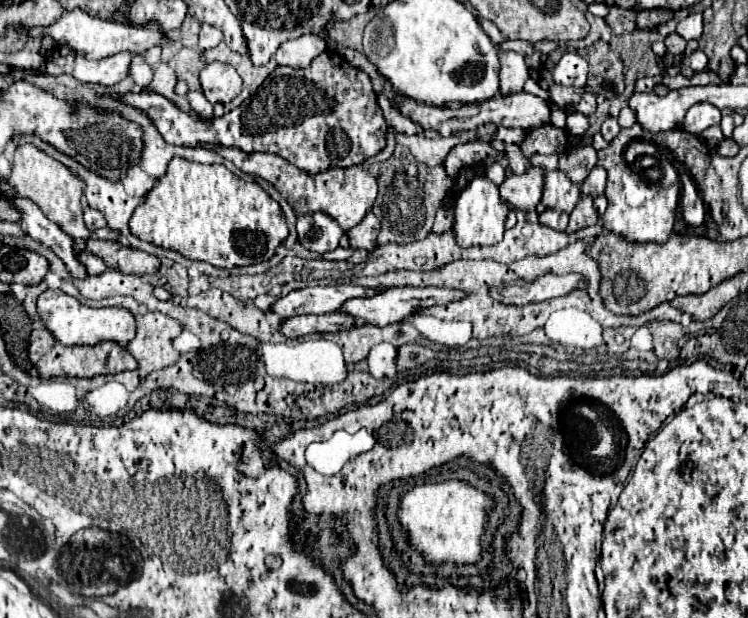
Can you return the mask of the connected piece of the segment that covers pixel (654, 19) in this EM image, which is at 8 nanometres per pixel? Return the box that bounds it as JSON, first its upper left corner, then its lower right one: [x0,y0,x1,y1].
[636,9,674,29]

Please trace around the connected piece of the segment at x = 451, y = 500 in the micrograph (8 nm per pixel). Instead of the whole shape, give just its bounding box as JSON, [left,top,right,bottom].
[398,481,492,563]

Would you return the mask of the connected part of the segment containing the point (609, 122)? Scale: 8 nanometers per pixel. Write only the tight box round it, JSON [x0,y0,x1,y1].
[600,117,620,141]

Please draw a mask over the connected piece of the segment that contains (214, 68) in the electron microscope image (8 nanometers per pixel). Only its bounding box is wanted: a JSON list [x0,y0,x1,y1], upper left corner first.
[200,61,242,103]

